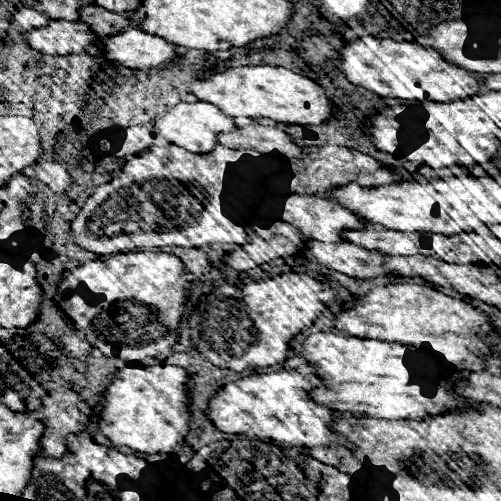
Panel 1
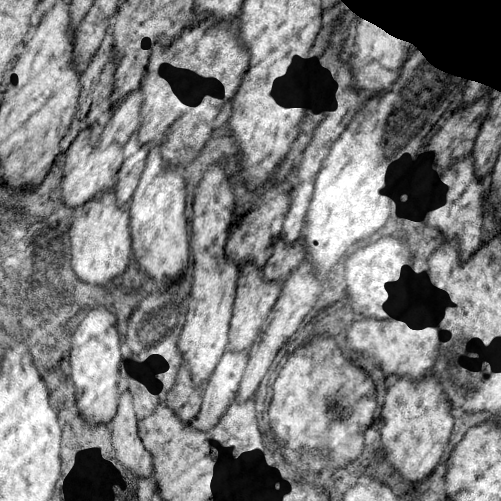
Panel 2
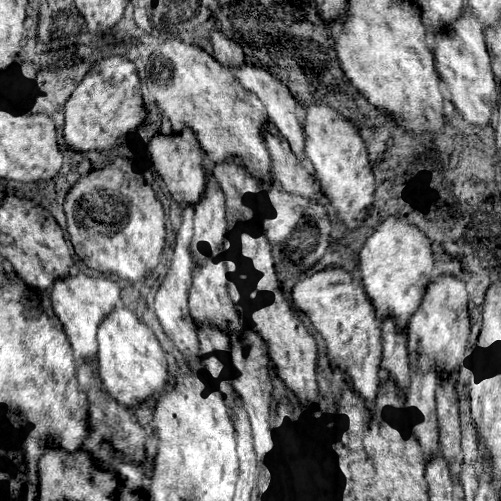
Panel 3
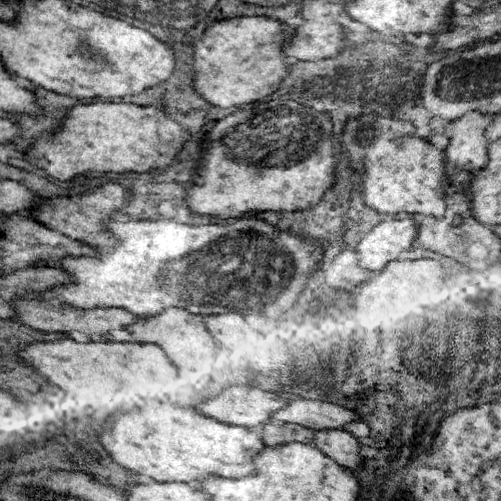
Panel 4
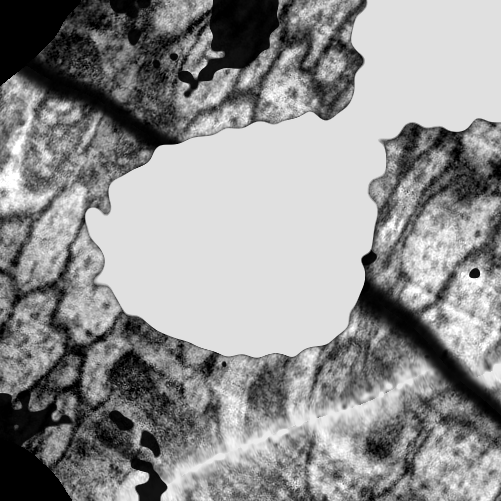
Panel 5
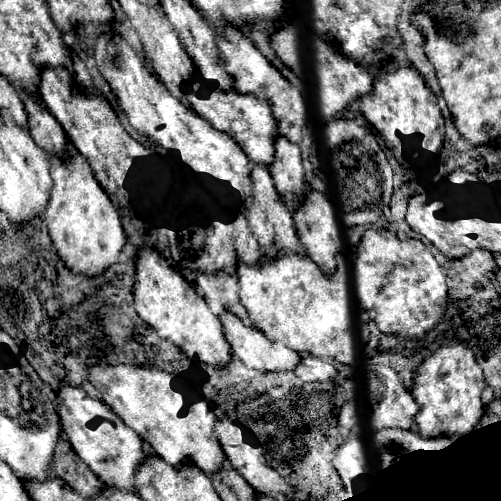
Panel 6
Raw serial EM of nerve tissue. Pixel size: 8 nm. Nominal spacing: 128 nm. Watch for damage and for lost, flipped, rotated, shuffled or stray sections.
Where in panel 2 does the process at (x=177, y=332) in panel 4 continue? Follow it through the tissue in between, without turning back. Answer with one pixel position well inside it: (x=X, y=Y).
(x=129, y=450)

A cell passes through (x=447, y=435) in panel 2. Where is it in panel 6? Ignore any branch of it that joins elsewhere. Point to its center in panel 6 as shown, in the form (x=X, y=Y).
(x=407, y=119)

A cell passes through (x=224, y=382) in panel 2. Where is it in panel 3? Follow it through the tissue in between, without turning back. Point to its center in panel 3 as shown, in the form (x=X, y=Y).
(x=211, y=222)

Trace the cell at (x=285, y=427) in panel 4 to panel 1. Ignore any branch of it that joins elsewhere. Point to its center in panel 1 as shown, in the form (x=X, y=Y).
(x=104, y=21)

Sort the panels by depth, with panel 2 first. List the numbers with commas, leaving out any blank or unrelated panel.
2, 3, 6, 5, 1, 4

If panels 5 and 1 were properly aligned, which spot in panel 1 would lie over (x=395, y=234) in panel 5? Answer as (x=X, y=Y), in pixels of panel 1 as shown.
(x=369, y=274)

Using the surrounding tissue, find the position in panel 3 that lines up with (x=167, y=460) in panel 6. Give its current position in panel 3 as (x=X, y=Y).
(x=425, y=55)

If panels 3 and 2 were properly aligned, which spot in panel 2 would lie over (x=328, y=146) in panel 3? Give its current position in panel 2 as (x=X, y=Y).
(x=103, y=361)

